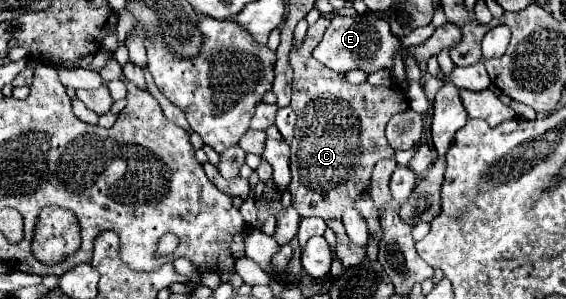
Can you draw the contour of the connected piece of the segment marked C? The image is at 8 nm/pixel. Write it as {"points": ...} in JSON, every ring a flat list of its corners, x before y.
{"points":[[321,16,313,26,309,26,305,42,301,48,293,48,289,54,289,64,293,68,293,98,291,98,291,108,297,114,295,122,295,136,291,140,291,196,293,204,297,206,301,218,305,216,319,216,325,220,325,224,337,234,337,258,349,268,359,264,365,258,365,248,355,246,341,224,341,214,345,208,351,208,351,202,355,200,355,194,361,194,369,186,371,170,375,162,383,158,391,158,393,150,389,142,385,140,385,126,389,118,397,112,405,112,409,108,407,98,393,88,393,86,371,86,369,82,353,86,347,82,345,74,335,72,321,62,317,62,311,52,323,38,323,32,329,26,329,18]]}

